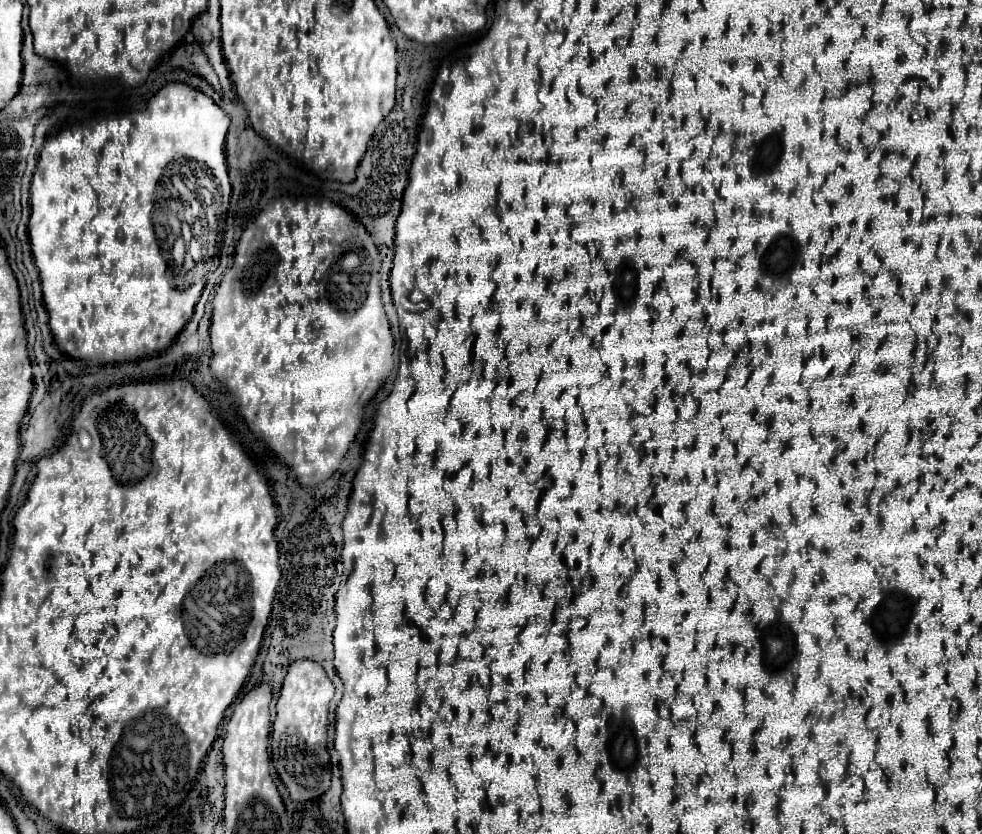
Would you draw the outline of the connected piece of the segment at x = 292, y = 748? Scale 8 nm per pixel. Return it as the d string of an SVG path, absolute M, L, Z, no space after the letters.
M302 659L288 667L282 691L276 703L276 719L272 725L272 761L288 787L290 797L304 797L304 801L318 799L330 789L330 755L326 751L328 707L334 697L334 685L322 665Z

